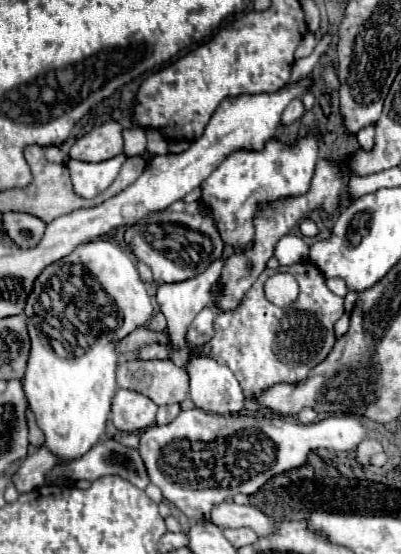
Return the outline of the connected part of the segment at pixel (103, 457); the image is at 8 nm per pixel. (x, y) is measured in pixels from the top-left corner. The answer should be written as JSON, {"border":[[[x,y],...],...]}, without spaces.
{"border":[[[106,437],[106,439],[100,439],[84,457],[76,459],[76,461],[70,461],[68,465],[58,465],[54,467],[50,473],[48,473],[48,483],[52,483],[56,477],[68,477],[68,479],[86,479],[86,481],[96,481],[100,477],[106,477],[106,475],[116,475],[116,477],[122,477],[126,481],[130,481],[132,485],[136,485],[138,489],[146,489],[150,479],[148,479],[148,473],[146,473],[146,467],[144,467],[144,461],[138,453],[138,449],[132,449],[132,447],[126,447],[122,445],[118,439],[114,437]]]}

